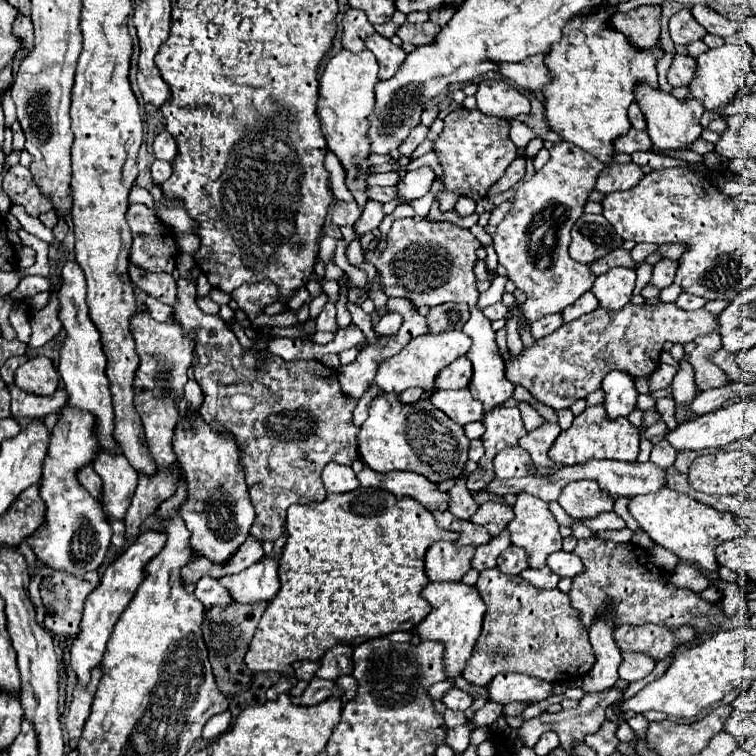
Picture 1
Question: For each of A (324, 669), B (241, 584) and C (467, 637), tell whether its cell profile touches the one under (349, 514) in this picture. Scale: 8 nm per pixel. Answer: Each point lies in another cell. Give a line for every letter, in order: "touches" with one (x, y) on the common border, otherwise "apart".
A: touches (334, 646)
B: touches (279, 580)
C: touches (426, 602)

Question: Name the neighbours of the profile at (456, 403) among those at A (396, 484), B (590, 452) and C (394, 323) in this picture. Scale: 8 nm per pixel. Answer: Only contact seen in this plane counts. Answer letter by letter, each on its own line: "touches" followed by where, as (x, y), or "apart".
A: apart
B: apart
C: apart

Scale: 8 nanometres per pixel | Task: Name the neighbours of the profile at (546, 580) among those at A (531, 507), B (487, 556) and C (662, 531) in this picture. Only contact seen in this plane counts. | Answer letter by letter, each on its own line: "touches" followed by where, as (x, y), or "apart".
A: touches (536, 568)
B: apart
C: apart

